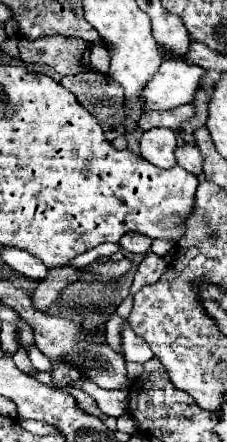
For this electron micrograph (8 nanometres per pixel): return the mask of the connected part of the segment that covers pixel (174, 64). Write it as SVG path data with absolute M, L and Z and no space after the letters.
M163 58L159 70L143 88L141 112L171 110L175 106L193 102L203 74L203 68L187 64L185 60Z

